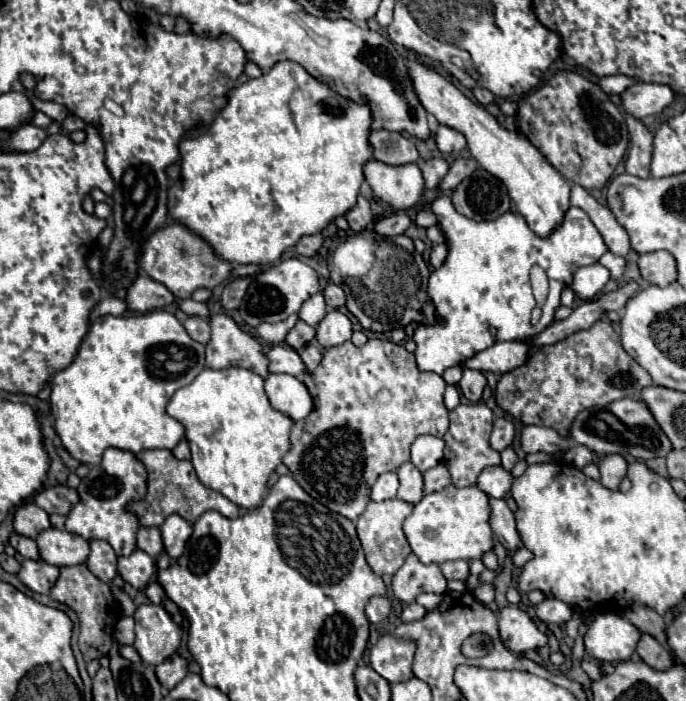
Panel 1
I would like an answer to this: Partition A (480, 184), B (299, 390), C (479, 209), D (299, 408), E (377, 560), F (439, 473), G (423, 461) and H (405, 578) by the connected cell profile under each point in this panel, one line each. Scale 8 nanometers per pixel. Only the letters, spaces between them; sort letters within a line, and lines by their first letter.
A C
B D
E
F
G
H

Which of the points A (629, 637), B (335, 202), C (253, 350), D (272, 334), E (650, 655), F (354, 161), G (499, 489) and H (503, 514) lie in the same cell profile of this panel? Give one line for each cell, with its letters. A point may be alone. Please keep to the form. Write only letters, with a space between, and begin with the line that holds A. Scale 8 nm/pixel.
A
B F
C
D
E
G
H

